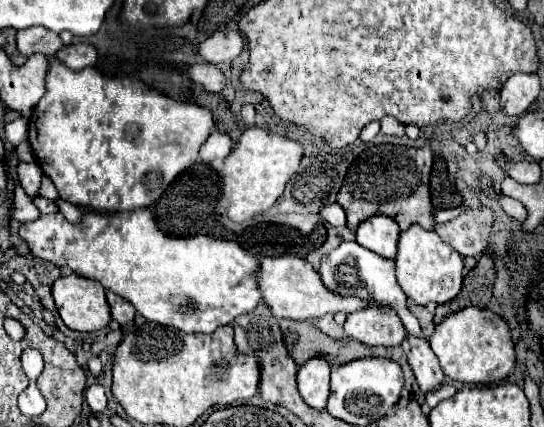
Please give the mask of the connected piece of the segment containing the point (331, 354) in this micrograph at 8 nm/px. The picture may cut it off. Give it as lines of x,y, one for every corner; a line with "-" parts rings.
281,320
281,332
285,348
289,350
291,358
297,366
305,364
311,358
325,358
329,364
345,364
353,358
365,356
361,350
365,348
353,340
333,340
325,336
317,326
311,322
293,322

